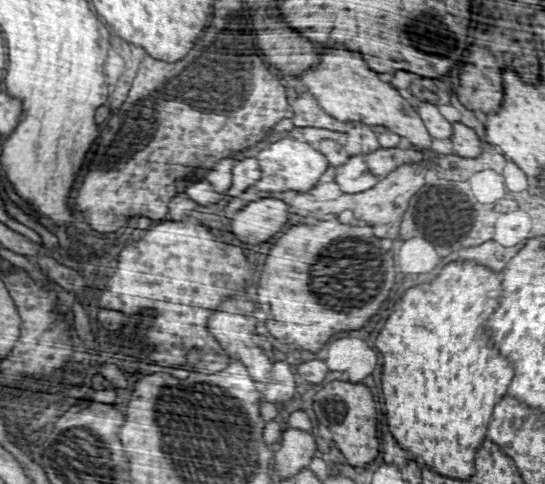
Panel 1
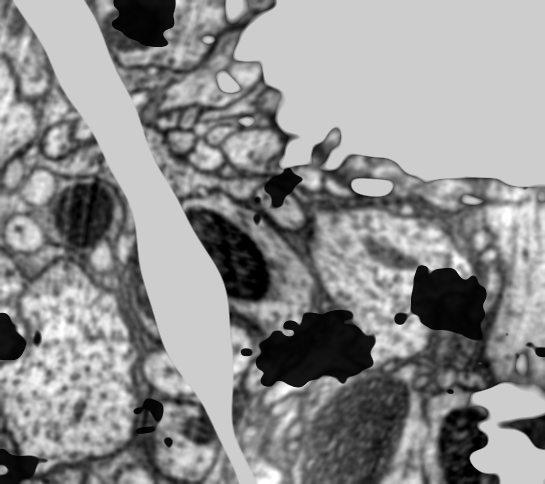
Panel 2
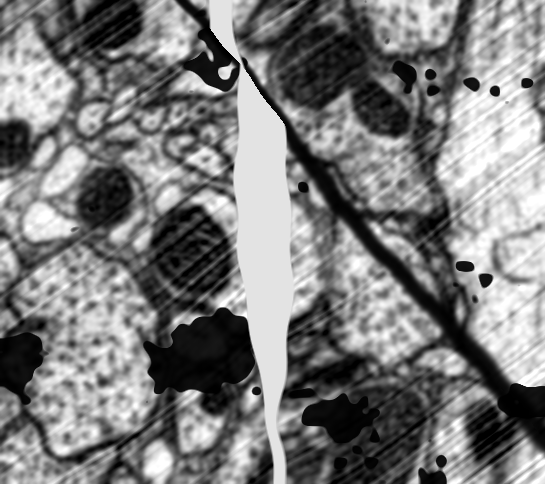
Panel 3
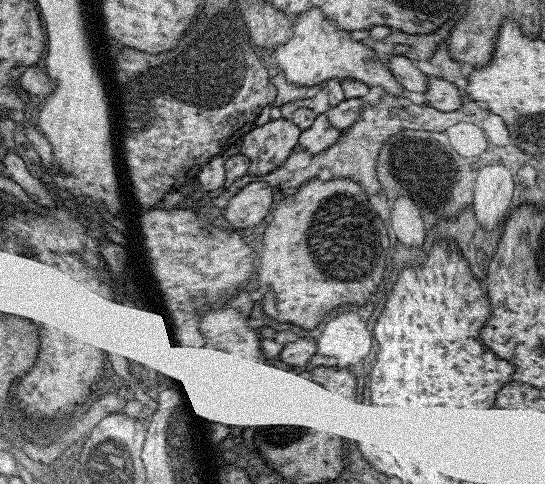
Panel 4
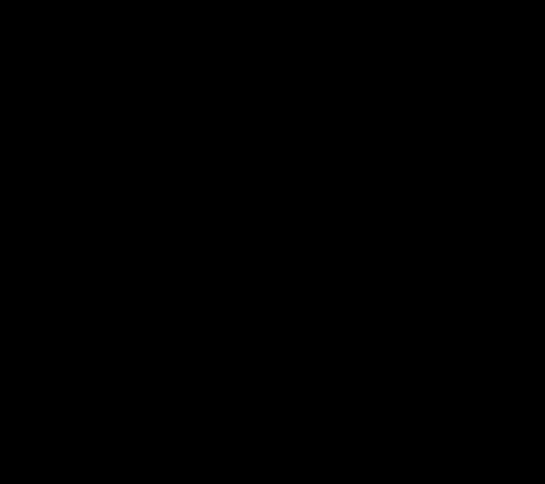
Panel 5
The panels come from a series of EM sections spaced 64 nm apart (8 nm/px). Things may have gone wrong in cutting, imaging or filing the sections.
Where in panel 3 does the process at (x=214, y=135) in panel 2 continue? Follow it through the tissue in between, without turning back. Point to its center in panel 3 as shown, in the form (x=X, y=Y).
(x=209, y=132)

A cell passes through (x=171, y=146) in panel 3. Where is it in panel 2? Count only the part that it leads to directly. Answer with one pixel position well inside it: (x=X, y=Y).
(x=182, y=143)

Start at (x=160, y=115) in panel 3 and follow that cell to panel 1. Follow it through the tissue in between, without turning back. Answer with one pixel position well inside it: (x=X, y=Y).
(x=387, y=140)

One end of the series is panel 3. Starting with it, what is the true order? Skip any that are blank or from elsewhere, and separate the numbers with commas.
3, 2, 4, 1

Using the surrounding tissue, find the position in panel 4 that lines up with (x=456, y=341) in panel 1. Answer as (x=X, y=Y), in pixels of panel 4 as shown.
(x=449, y=346)

